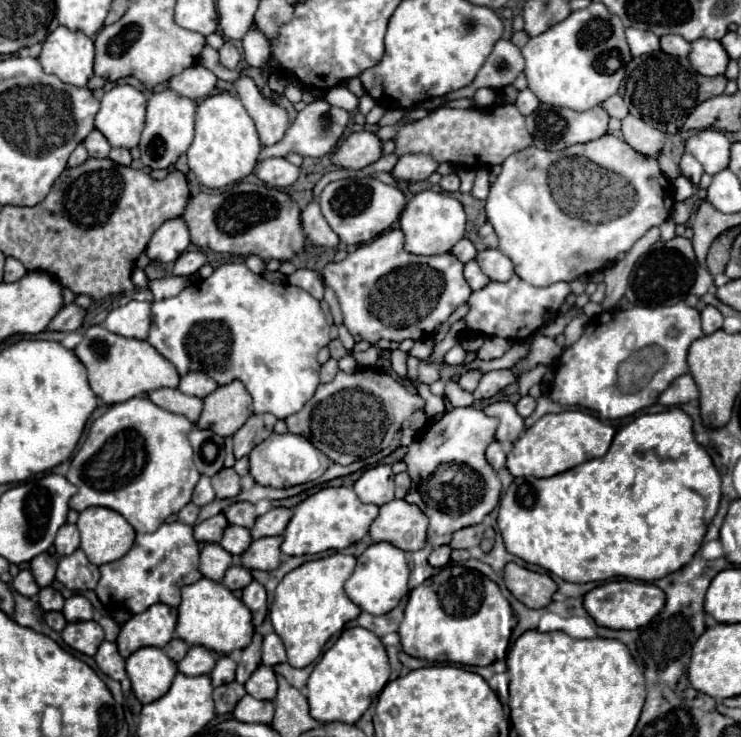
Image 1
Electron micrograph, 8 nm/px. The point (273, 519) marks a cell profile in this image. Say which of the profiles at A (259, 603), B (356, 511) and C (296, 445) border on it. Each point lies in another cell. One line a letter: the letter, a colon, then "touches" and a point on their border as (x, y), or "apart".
A: apart
B: touches (287, 522)
C: apart

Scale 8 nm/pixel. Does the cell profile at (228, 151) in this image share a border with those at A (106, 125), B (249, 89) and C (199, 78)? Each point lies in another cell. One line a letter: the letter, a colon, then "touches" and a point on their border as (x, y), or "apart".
A: apart
B: touches (249, 115)
C: touches (207, 96)

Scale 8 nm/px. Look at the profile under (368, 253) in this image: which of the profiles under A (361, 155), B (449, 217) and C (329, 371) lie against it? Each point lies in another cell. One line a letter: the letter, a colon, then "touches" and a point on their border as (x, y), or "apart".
A: apart
B: touches (413, 252)
C: apart

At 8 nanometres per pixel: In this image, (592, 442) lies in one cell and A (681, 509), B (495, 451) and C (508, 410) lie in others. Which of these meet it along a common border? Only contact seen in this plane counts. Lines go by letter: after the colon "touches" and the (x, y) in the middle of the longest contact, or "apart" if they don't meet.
A: touches (569, 468)
B: touches (505, 459)
C: touches (518, 437)

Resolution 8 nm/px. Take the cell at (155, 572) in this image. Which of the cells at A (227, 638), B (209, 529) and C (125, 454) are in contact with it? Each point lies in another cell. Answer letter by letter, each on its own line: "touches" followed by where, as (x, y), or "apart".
A: touches (183, 587)
B: touches (193, 535)
C: touches (155, 530)

